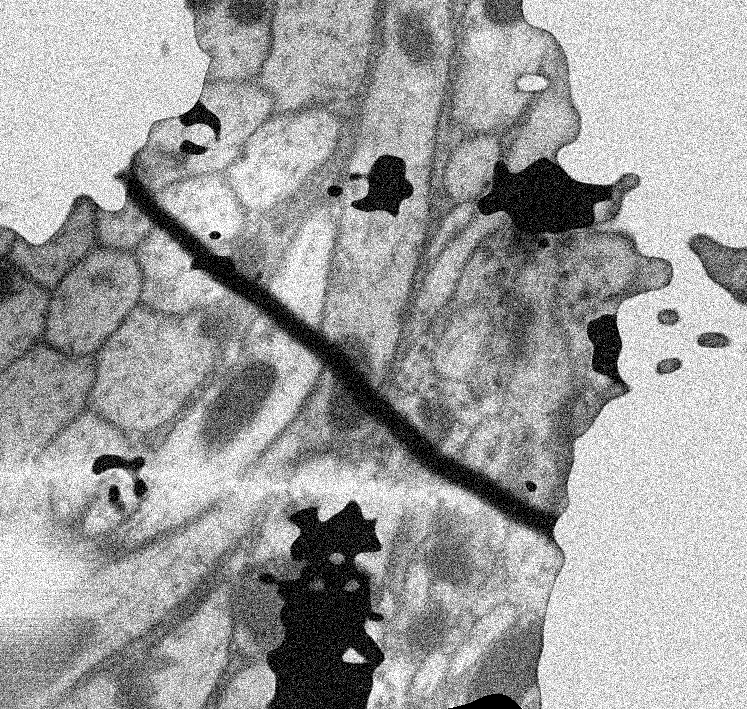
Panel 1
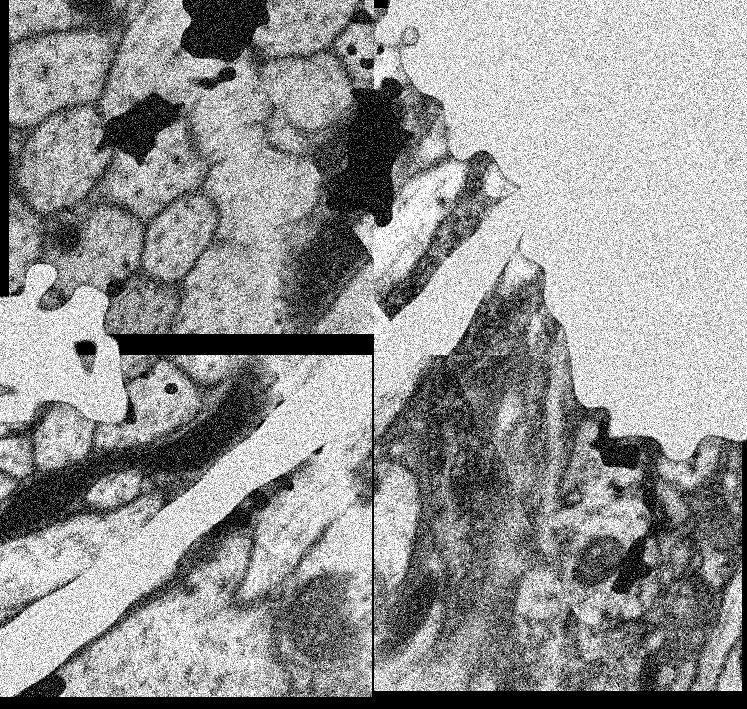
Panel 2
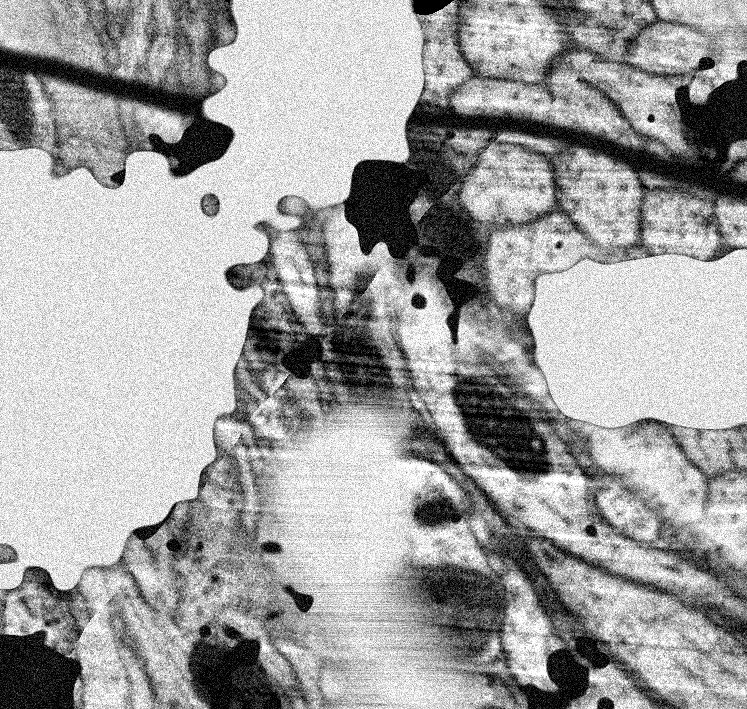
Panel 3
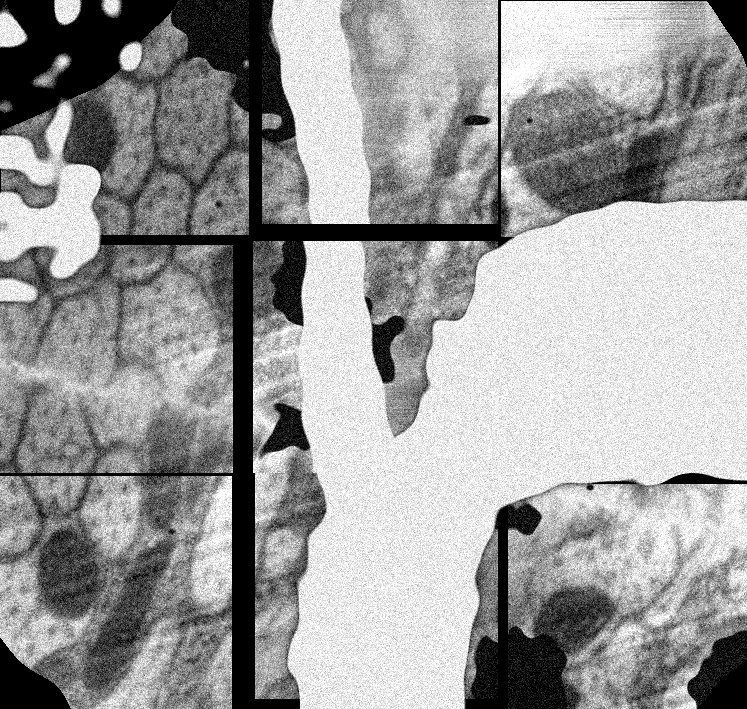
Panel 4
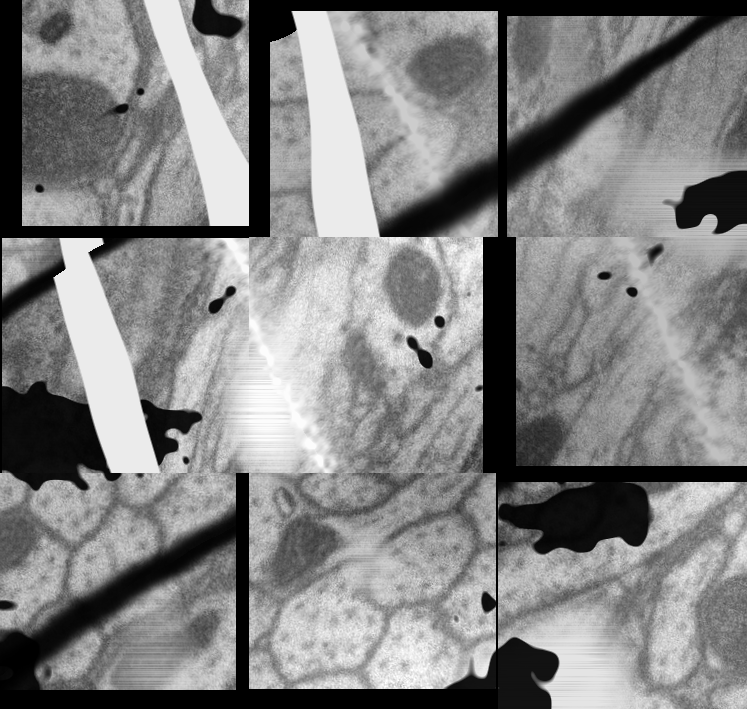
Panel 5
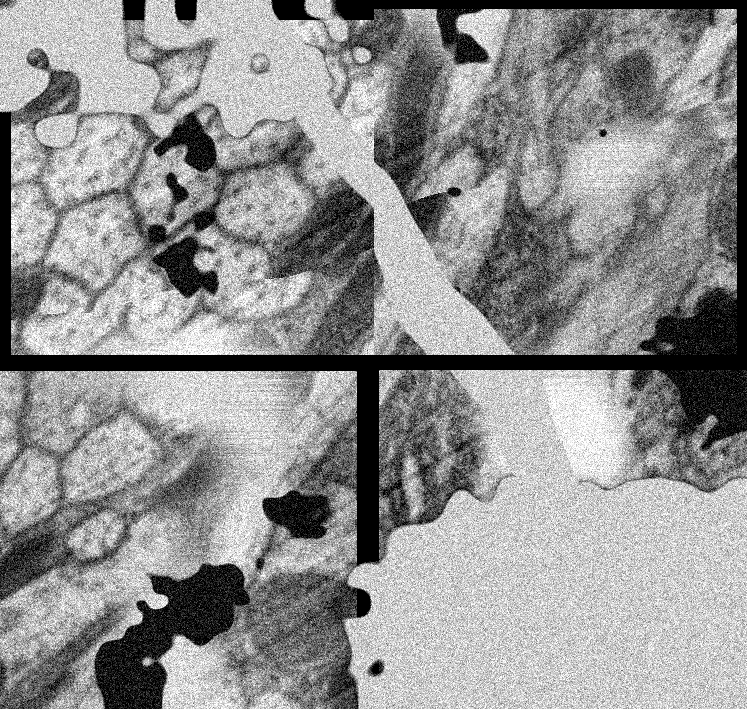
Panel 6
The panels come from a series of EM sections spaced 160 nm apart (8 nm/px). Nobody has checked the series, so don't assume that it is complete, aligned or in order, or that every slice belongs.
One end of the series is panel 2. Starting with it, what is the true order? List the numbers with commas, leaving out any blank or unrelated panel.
2, 6, 4, 5, 3, 1

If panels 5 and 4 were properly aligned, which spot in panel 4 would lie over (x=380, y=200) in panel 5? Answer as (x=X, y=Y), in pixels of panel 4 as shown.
(x=116, y=439)

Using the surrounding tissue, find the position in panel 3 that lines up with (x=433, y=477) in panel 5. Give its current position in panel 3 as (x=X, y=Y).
(x=569, y=7)

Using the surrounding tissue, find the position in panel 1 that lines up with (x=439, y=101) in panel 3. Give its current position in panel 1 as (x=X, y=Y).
(x=305, y=91)

